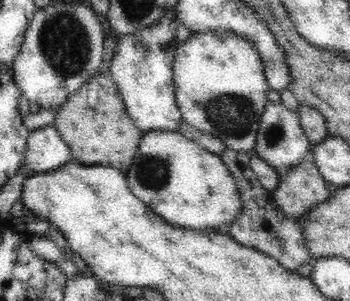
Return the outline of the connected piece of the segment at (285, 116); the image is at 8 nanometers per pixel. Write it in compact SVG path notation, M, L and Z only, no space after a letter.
M268 102L264 108L263 118L259 126L259 140L256 142L254 154L263 158L279 171L292 169L306 160L311 160L312 142L308 139L299 115L281 103Z

